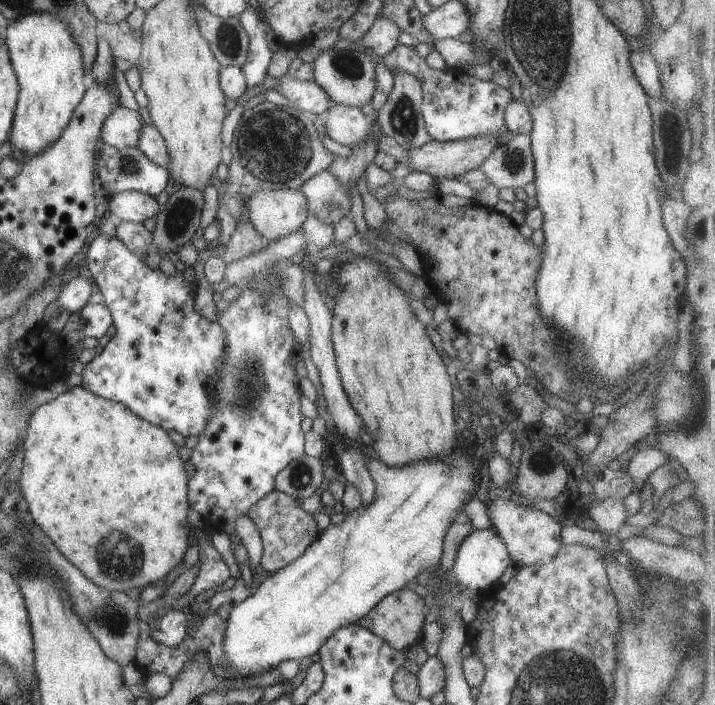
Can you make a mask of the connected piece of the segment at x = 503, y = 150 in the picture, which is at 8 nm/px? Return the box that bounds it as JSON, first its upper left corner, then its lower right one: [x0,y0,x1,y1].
[479,134,535,189]

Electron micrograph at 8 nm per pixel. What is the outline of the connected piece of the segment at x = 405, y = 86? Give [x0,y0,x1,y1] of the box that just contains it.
[376,69,432,151]

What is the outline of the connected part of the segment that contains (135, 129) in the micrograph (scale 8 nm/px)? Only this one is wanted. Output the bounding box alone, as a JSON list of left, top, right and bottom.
[100,105,143,149]

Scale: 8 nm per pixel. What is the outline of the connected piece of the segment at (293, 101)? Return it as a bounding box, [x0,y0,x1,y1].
[276,76,332,115]

